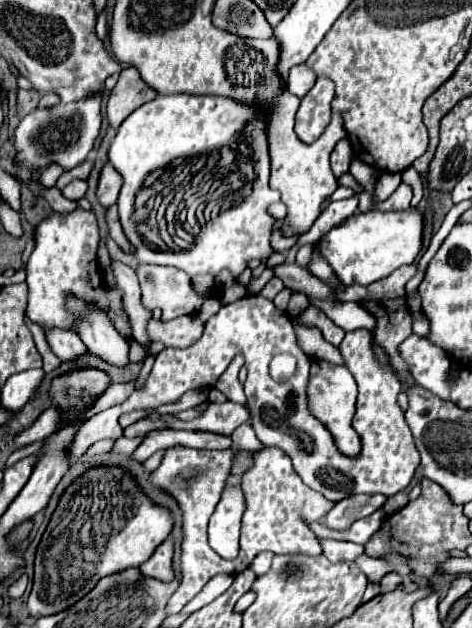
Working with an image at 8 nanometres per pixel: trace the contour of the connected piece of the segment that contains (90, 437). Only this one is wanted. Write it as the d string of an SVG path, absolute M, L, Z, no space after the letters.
M106 411L90 417L86 425L78 429L74 435L74 441L68 447L68 457L70 461L78 461L90 445L102 439L118 439L122 437L122 429L118 425L118 417L106 417Z

